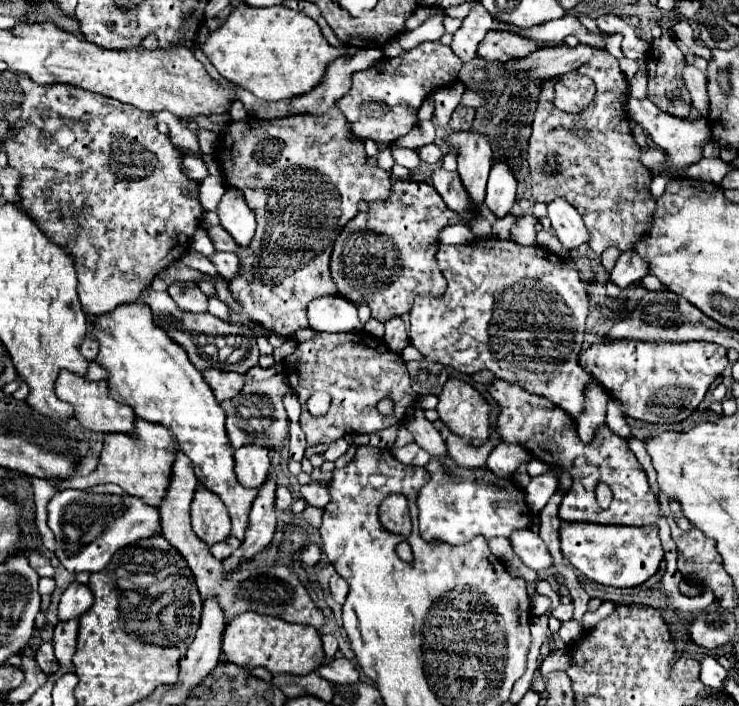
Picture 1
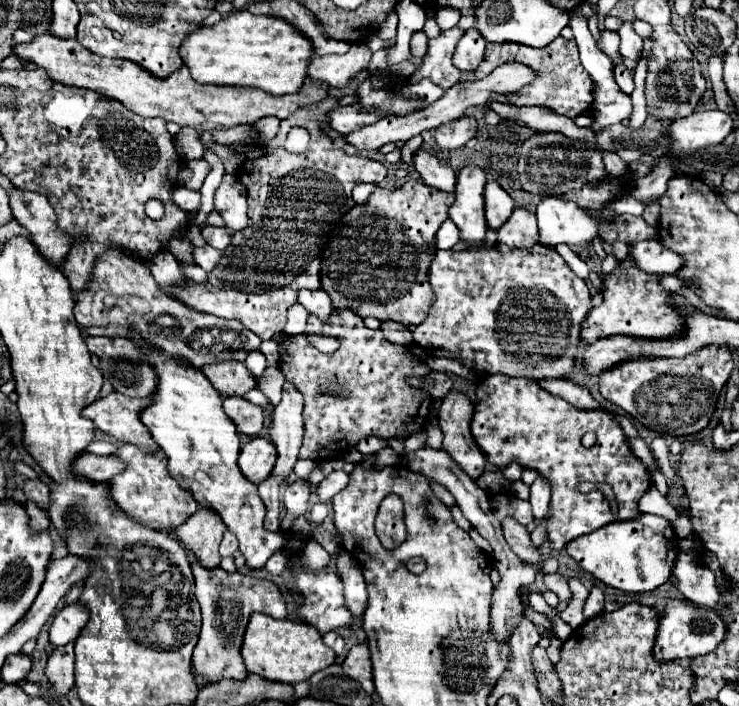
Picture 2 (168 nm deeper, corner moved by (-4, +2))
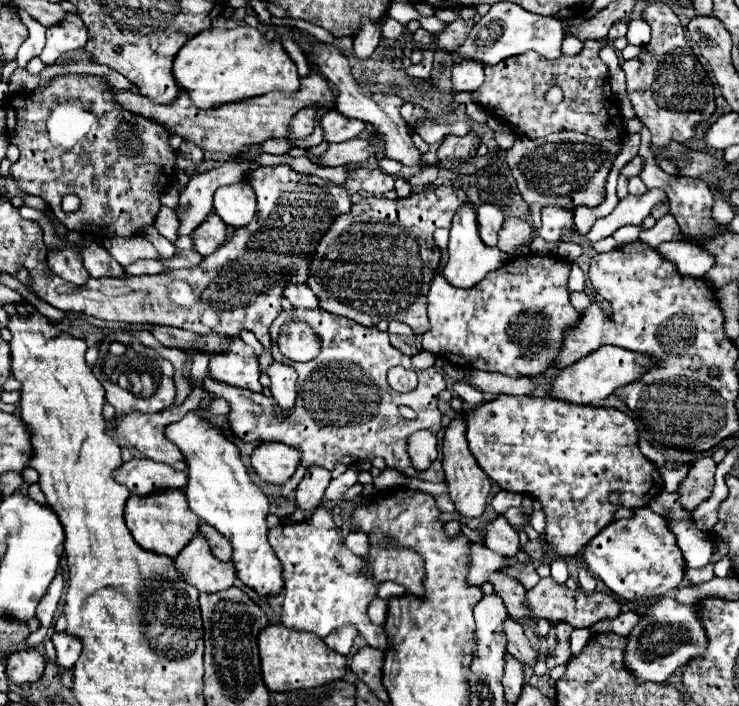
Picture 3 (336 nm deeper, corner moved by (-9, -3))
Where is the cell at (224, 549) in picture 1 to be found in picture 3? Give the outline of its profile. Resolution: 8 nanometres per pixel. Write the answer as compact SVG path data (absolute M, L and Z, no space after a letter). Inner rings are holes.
M200 522L200 534L202 536L206 536L206 540L208 540L208 544L212 546L212 552L214 552L214 556L218 556L220 560L224 560L224 562L228 562L230 558L232 558L232 544L226 540L226 536L222 536L216 528L210 528L208 524L204 524L204 522Z

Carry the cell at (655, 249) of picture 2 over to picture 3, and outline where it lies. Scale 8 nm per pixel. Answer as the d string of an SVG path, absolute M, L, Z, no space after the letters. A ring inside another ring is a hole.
M662 242L656 250L662 258L672 262L682 276L702 278L714 266L714 258L690 242Z

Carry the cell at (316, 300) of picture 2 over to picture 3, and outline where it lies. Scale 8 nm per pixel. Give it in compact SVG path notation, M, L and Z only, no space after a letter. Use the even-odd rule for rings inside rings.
M294 284L286 288L286 298L296 306L296 308L320 308L318 298L306 284Z

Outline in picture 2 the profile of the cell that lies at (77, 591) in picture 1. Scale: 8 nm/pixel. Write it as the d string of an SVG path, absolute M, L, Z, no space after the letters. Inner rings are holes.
M73 603L69 607L63 607L55 615L55 619L53 619L51 627L49 627L49 641L51 641L51 645L63 647L65 643L75 641L77 635L83 631L87 619L89 619L89 613L81 605Z

